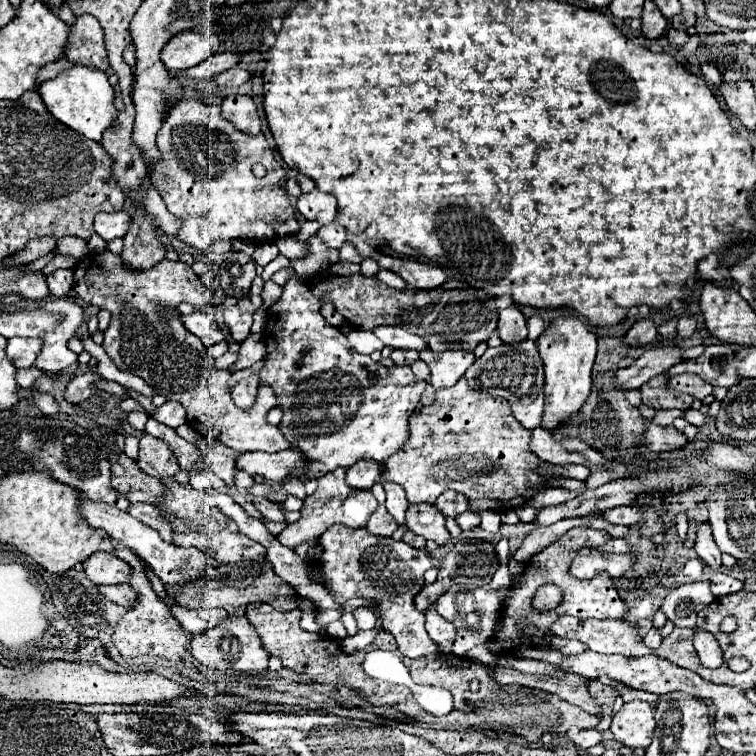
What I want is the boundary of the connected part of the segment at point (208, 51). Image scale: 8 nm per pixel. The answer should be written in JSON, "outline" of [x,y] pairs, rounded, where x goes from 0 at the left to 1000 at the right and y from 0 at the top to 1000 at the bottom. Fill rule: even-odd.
{"outline":[[[246,40],[230,48],[214,66],[214,82],[225,95],[243,95],[254,87],[272,82],[291,61],[291,53],[280,42]]]}

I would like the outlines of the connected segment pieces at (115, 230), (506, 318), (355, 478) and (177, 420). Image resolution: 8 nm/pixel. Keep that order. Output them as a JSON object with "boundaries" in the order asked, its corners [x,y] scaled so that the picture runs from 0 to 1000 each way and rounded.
{"boundaries":[[[[151,280],[151,283],[130,283],[124,288],[124,304],[140,317],[151,317],[151,315],[164,315],[164,310],[172,302],[172,283],[167,280]]],[[[677,402],[667,410],[661,410],[661,421],[659,421],[659,444],[667,455],[683,455],[683,452],[693,452],[698,444],[696,437],[696,421],[693,415]]],[[[474,611],[474,616],[466,616],[466,622],[458,624],[460,643],[474,648],[489,648],[500,632],[503,632],[503,619],[497,611]]],[[[220,532],[220,534],[214,534],[212,540],[206,540],[206,542],[201,545],[201,550],[204,550],[209,558],[214,558],[214,561],[220,561],[220,563],[225,563],[225,566],[235,566],[238,561],[246,558],[246,542],[243,542],[243,537],[235,534],[235,532]]]]}

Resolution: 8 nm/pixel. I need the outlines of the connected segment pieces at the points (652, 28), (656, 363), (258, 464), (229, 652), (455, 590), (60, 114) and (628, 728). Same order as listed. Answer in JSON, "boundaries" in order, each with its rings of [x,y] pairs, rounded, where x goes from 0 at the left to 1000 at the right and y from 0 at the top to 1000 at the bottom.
{"boundaries":[[[[865,3],[852,5],[852,19],[849,19],[849,45],[860,53],[873,50],[884,37],[884,24],[876,21],[870,8]]],[[[857,458],[836,484],[815,492],[812,511],[817,516],[847,516],[860,500],[881,492],[886,484],[899,479],[899,471],[902,460],[897,458]]],[[[370,595],[362,601],[354,598],[320,598],[312,606],[315,622],[331,627],[331,630],[347,630],[354,638],[370,638],[381,624],[384,616],[394,616],[399,606],[389,601],[386,595]]],[[[304,815],[291,828],[272,839],[254,841],[251,849],[254,868],[278,886],[304,886],[307,892],[347,892],[354,886],[354,865],[339,841],[339,833],[328,825],[325,815]]],[[[664,712],[655,722],[656,738],[659,741],[659,753],[651,770],[646,775],[635,775],[635,778],[627,778],[627,783],[622,778],[611,778],[611,775],[598,775],[593,783],[587,783],[579,794],[577,794],[577,807],[585,817],[590,817],[593,823],[601,823],[603,833],[606,833],[606,841],[603,841],[603,849],[601,849],[601,865],[603,868],[616,868],[619,860],[635,854],[635,852],[643,852],[651,839],[653,839],[653,825],[656,825],[656,815],[661,815],[661,807],[664,807],[664,796],[659,794],[659,780],[664,775],[672,775],[677,767],[675,767],[675,757],[672,757],[672,743],[675,743],[675,735],[672,735],[672,712]]],[[[98,87],[95,93],[82,95],[77,103],[58,108],[50,122],[63,148],[77,161],[85,161],[90,169],[124,188],[135,185],[135,177],[151,167],[151,156],[156,153],[156,146],[151,140],[151,116],[143,108],[143,98],[132,93]]],[[[839,926],[833,931],[825,931],[820,942],[815,942],[807,968],[815,981],[820,981],[828,989],[849,989],[854,992],[865,976],[868,955],[865,955],[865,939],[857,929]]]]}

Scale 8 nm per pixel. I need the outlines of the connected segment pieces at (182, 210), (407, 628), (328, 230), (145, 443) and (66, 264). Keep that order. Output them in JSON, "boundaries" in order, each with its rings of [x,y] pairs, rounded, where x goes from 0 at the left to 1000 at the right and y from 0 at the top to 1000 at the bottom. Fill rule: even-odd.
{"boundaries":[[[[241,132],[233,135],[230,143],[222,148],[220,161],[214,172],[209,175],[209,196],[214,201],[214,212],[204,217],[198,228],[201,246],[212,254],[222,280],[228,280],[235,288],[243,288],[243,299],[235,307],[235,315],[246,320],[249,325],[257,325],[267,333],[278,328],[286,317],[307,317],[320,315],[331,317],[333,323],[349,323],[349,320],[365,320],[368,312],[386,312],[397,304],[397,296],[389,286],[389,275],[384,267],[384,259],[376,249],[376,222],[365,214],[357,190],[352,188],[352,180],[347,183],[323,177],[312,172],[304,161],[299,161],[291,153],[288,140],[278,140],[270,135],[257,132]],[[333,217],[349,217],[352,233],[336,235]]],[[[452,693],[437,696],[421,712],[421,720],[426,722],[426,733],[418,749],[429,762],[431,780],[447,799],[455,799],[463,791],[479,791],[492,799],[505,815],[508,833],[524,844],[526,860],[540,870],[579,862],[579,854],[569,849],[569,841],[561,833],[561,810],[553,810],[548,802],[548,791],[561,775],[558,759],[571,751],[561,728],[550,728],[532,714],[492,709],[484,698],[466,701]]],[[[437,294],[437,296],[431,296],[431,299],[426,299],[426,302],[421,304],[421,312],[426,315],[426,320],[429,320],[431,325],[447,331],[447,328],[455,323],[455,317],[458,317],[458,304],[455,304],[455,299],[450,299],[447,294]]],[[[188,574],[185,579],[185,603],[180,608],[185,622],[204,632],[222,632],[235,624],[235,611],[230,611],[230,601],[217,585],[209,579],[198,579],[198,574]]],[[[71,339],[71,341],[66,344],[66,349],[61,349],[61,352],[53,357],[53,362],[61,365],[63,360],[69,360],[69,357],[74,357],[74,354],[93,354],[95,349],[101,349],[101,344],[98,344],[95,339]]]]}

